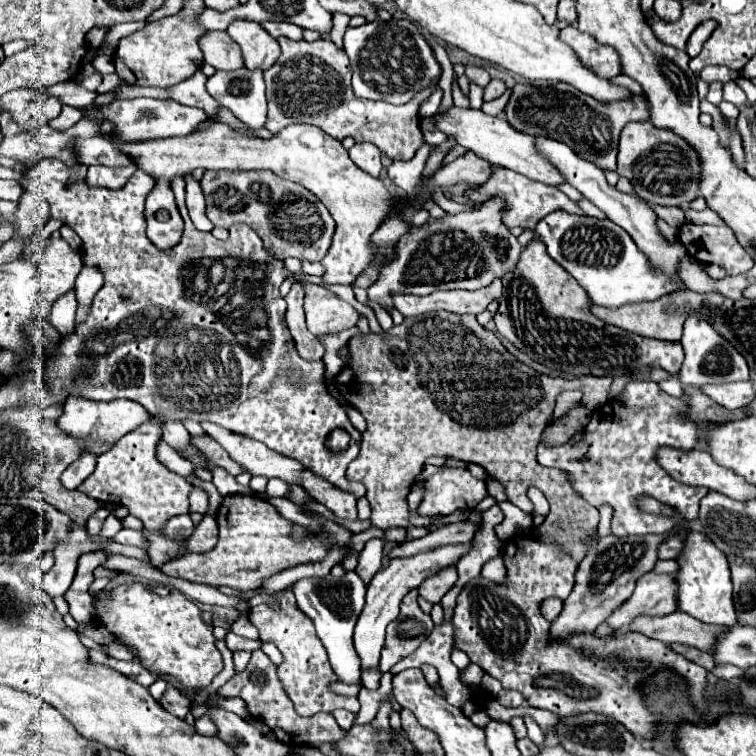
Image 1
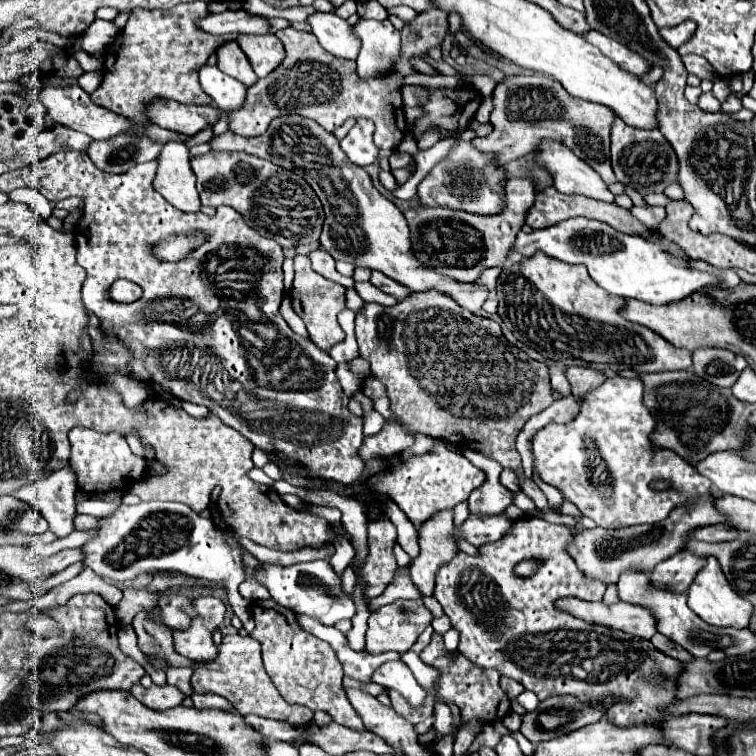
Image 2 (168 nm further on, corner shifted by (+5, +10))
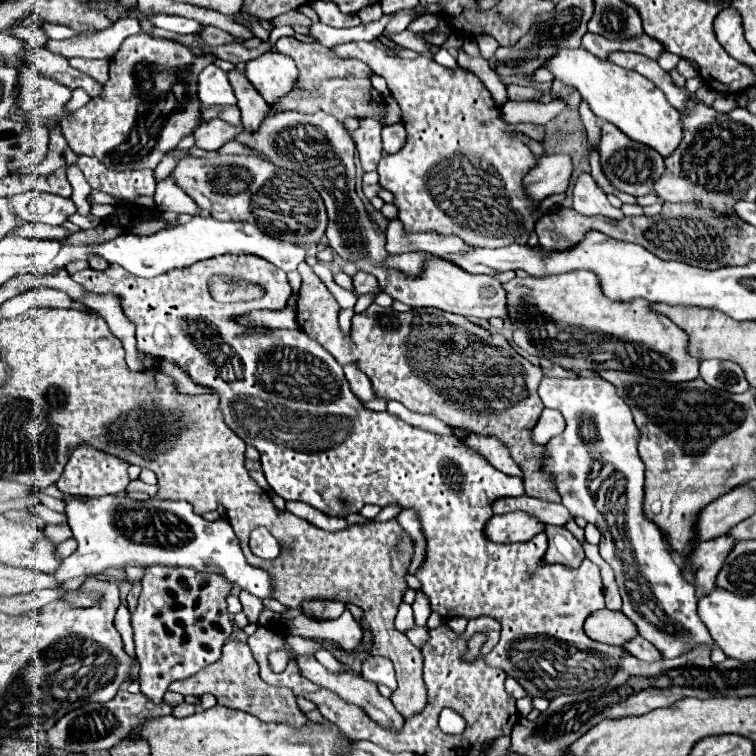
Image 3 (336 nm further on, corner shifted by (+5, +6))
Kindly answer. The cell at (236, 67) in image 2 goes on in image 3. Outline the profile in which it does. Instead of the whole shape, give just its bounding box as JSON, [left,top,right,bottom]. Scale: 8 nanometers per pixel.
[228,70,270,132]

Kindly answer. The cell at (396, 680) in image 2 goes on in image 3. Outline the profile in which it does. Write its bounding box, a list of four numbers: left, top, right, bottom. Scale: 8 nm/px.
[360,656,396,690]

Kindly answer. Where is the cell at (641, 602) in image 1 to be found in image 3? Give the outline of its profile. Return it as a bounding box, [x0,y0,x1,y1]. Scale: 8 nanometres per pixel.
[688,534,736,592]

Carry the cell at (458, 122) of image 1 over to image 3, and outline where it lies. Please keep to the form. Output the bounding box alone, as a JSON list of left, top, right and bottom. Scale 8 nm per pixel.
[574,174,622,220]

